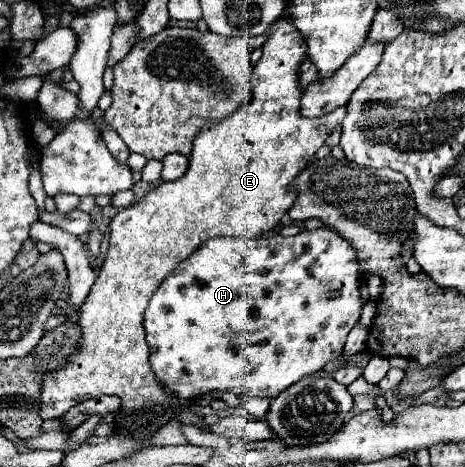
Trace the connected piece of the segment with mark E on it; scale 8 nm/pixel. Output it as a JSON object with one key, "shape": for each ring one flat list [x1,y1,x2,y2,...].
{"shape":[[281,16,269,32,263,44,263,56,253,68,249,78,251,100,229,114,223,120,207,120,205,128,193,140,193,152,189,156,187,172,173,180,161,182,155,190,151,190,139,204,131,208,123,208,111,222,111,238,105,262,99,270,99,276,81,304,79,324,83,330,81,348,77,354,69,358,69,364,63,370,49,372,43,378,43,392,41,392,41,416,43,418,57,418,63,416,71,406,77,402,113,394,123,400,121,414,115,420,119,436,133,436,141,438,143,444,151,440,155,430,173,418,171,410,171,396,163,392,153,370,149,368,149,346,145,344,145,328,143,328,143,312,147,302,163,282,167,274,177,268,181,260,187,260,205,240,213,236,239,236,239,238,259,238,261,234,269,232,277,226,281,216,293,206,297,192,291,188,293,180,305,170,309,158,323,146,331,130,343,122,347,114,345,106,333,110,323,118,305,118,301,116,301,96,303,88,299,84,301,62,305,60,305,42,297,28,293,28,293,20,289,16]]}

